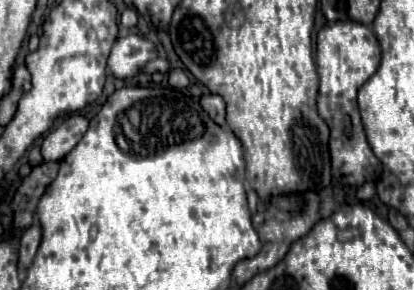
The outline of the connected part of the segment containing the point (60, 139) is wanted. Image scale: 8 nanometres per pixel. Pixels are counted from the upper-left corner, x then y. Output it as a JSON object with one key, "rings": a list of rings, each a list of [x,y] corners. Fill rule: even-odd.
{"rings":[[[73,114],[67,120],[63,120],[41,142],[43,162],[59,162],[59,160],[63,160],[63,156],[73,150],[73,146],[79,142],[79,138],[85,132],[87,132],[87,120],[83,116]]]}

